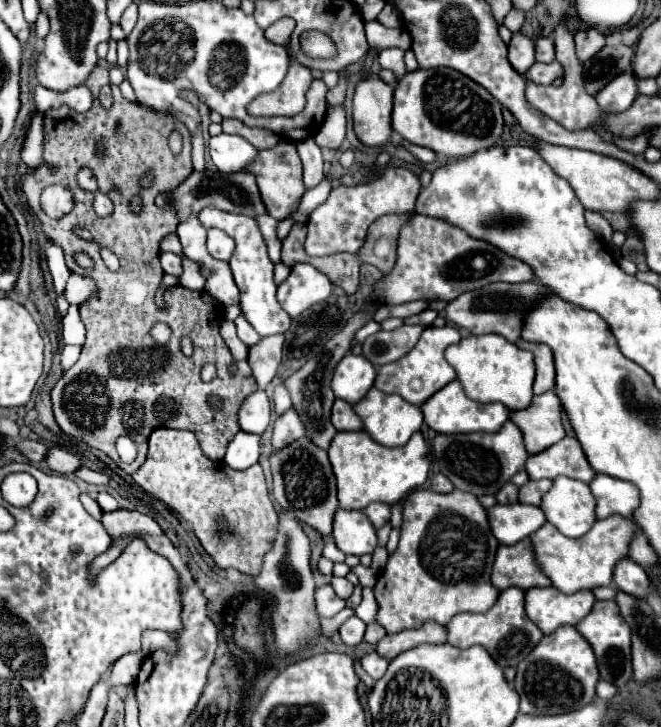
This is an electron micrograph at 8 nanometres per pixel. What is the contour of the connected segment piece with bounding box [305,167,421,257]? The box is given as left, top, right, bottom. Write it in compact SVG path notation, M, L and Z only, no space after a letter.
M387 167L381 175L371 177L355 187L339 185L331 191L327 201L311 213L307 222L305 251L311 257L325 257L333 253L355 254L365 241L371 223L385 213L405 213L415 207L417 193L421 191L419 177L405 167Z

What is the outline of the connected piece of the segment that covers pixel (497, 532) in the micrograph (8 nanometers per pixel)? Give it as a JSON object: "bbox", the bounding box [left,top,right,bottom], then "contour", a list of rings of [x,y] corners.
{"bbox":[487,505,545,545],"contour":[[[495,505],[487,509],[489,513],[489,527],[493,529],[493,537],[501,545],[513,545],[531,533],[535,533],[543,523],[545,515],[535,505]]]}

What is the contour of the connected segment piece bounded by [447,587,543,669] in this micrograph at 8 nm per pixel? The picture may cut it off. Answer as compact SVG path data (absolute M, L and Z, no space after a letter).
M517 587L501 591L497 603L487 613L459 613L457 617L453 617L447 625L447 635L447 641L451 645L457 645L459 649L469 649L473 645L485 647L493 661L497 661L497 665L501 665L503 669L517 667L519 661L523 661L543 637L539 627L527 619L523 609L523 591Z

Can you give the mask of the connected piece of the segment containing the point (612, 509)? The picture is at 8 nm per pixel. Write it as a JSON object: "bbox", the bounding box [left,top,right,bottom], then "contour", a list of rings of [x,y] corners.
{"bbox":[589,475,639,519],"contour":[[[595,475],[589,487],[597,501],[595,513],[599,519],[615,513],[623,517],[631,517],[633,509],[639,505],[639,491],[633,483],[613,479],[609,475]]]}

